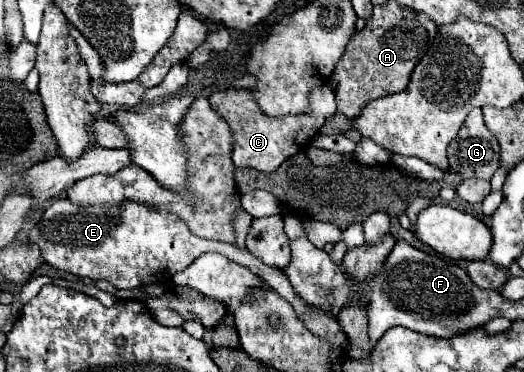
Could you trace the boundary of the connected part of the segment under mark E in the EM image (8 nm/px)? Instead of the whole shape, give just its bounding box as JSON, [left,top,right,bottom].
[27,198,347,350]

